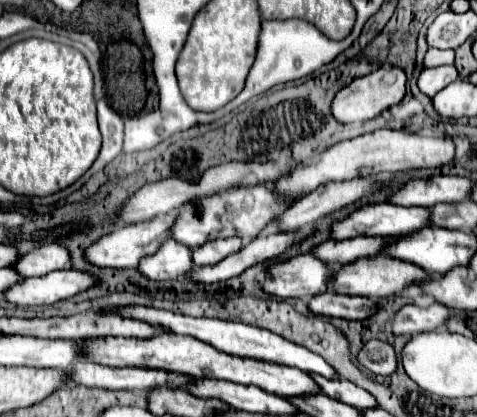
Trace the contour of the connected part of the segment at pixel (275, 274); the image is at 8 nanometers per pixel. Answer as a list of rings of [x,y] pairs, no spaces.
[[[312,254],[278,262],[264,282],[264,290],[278,298],[312,298],[326,292],[334,278],[334,270]]]

